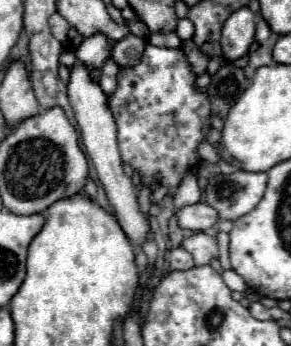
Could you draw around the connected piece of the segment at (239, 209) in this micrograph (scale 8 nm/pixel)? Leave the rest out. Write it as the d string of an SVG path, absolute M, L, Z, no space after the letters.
M237 171L209 179L205 189L207 203L219 211L221 219L239 219L249 213L265 195L267 173Z

